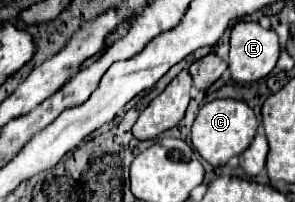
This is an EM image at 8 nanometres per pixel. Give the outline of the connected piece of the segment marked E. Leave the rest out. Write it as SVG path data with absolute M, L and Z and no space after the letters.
M237 22L231 28L231 50L229 50L229 72L235 82L255 82L265 78L279 58L279 40L273 30L261 28L259 22Z

